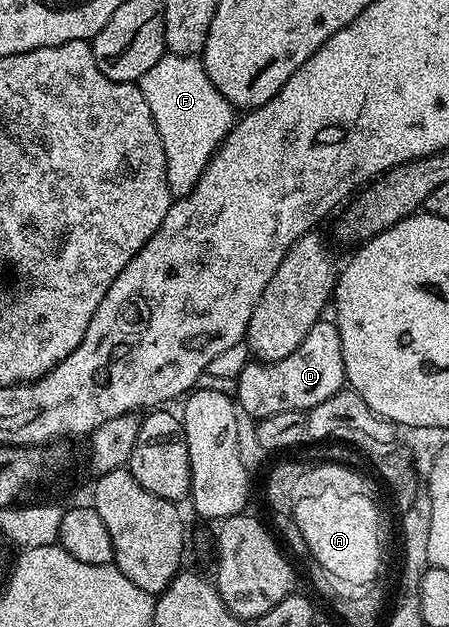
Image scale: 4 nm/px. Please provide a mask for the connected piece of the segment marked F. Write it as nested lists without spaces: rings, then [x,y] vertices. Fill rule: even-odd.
[[[164,55],[137,85],[144,94],[144,102],[148,102],[148,110],[152,110],[156,130],[162,139],[170,195],[174,198],[186,196],[196,182],[200,182],[215,150],[234,128],[236,109],[212,84],[198,56]]]

